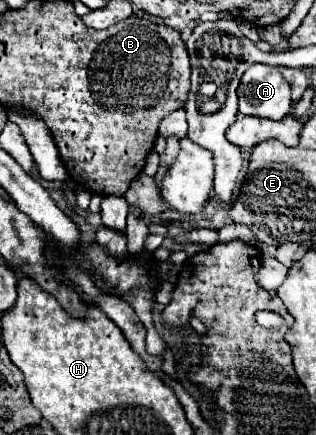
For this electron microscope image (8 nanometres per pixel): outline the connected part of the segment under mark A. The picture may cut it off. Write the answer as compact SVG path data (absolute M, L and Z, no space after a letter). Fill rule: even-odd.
M264 63L246 69L238 85L238 101L242 115L266 119L282 119L292 107L288 81L282 77L278 67Z

